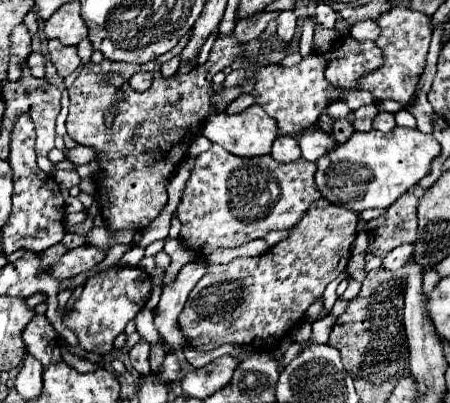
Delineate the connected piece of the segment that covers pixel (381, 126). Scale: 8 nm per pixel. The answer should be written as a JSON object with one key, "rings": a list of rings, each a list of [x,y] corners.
{"rings":[[[379,111],[377,117],[373,119],[373,127],[379,131],[391,131],[395,127],[395,115],[387,111]]]}

